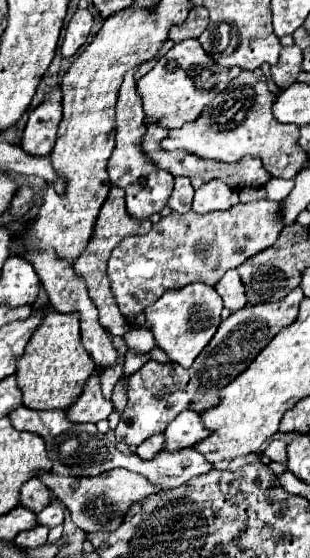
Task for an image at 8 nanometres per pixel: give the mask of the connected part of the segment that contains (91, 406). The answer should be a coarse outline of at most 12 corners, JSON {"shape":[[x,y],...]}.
{"shape":[[101,376],[87,380],[67,410],[71,422],[109,418],[113,402],[103,398]]}

